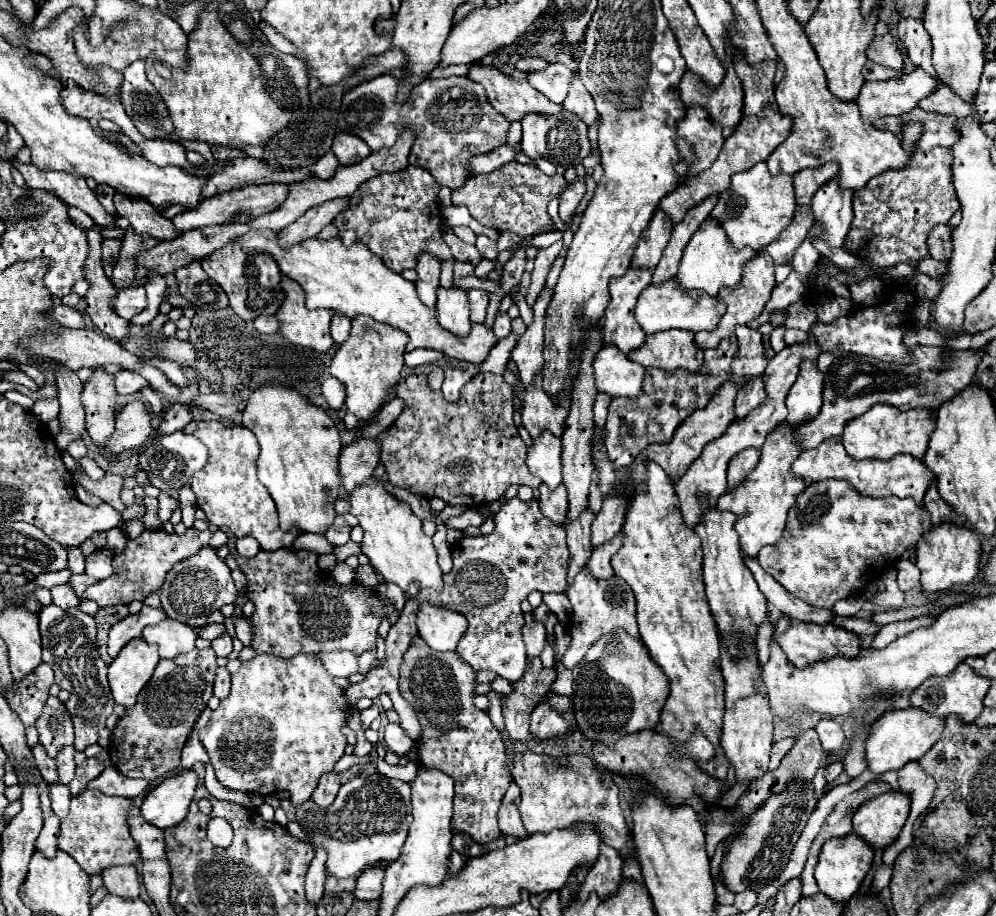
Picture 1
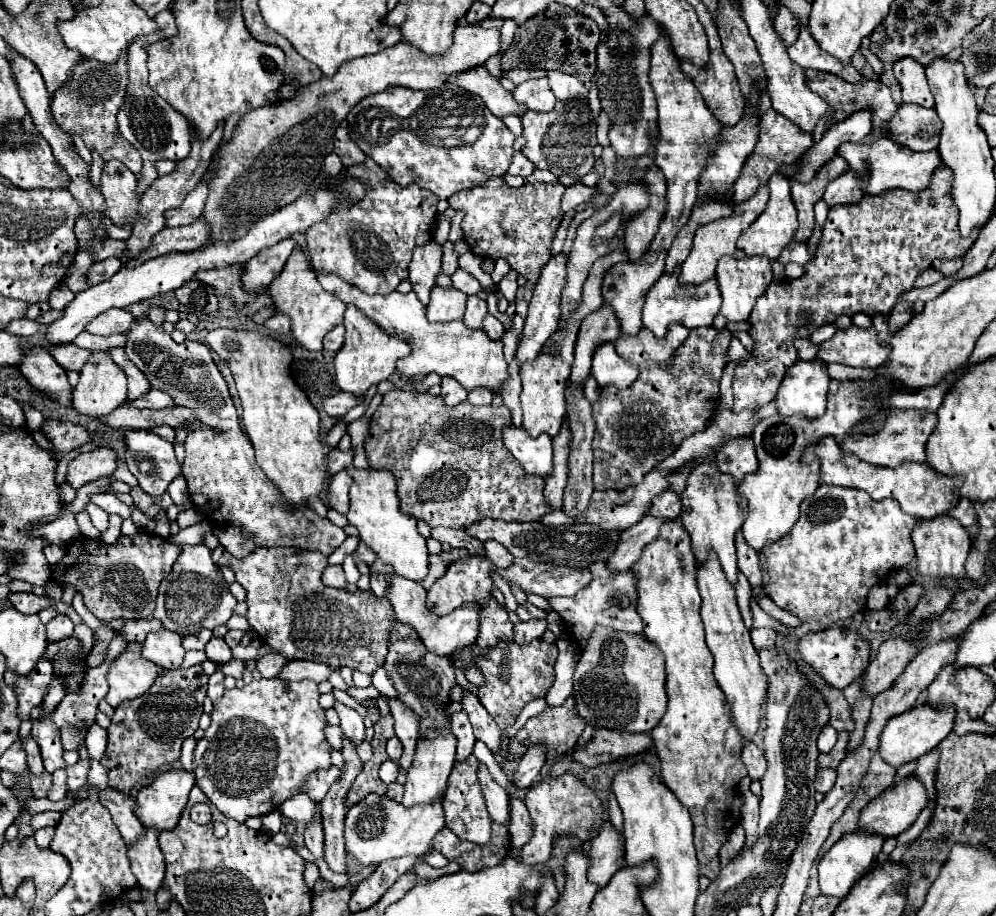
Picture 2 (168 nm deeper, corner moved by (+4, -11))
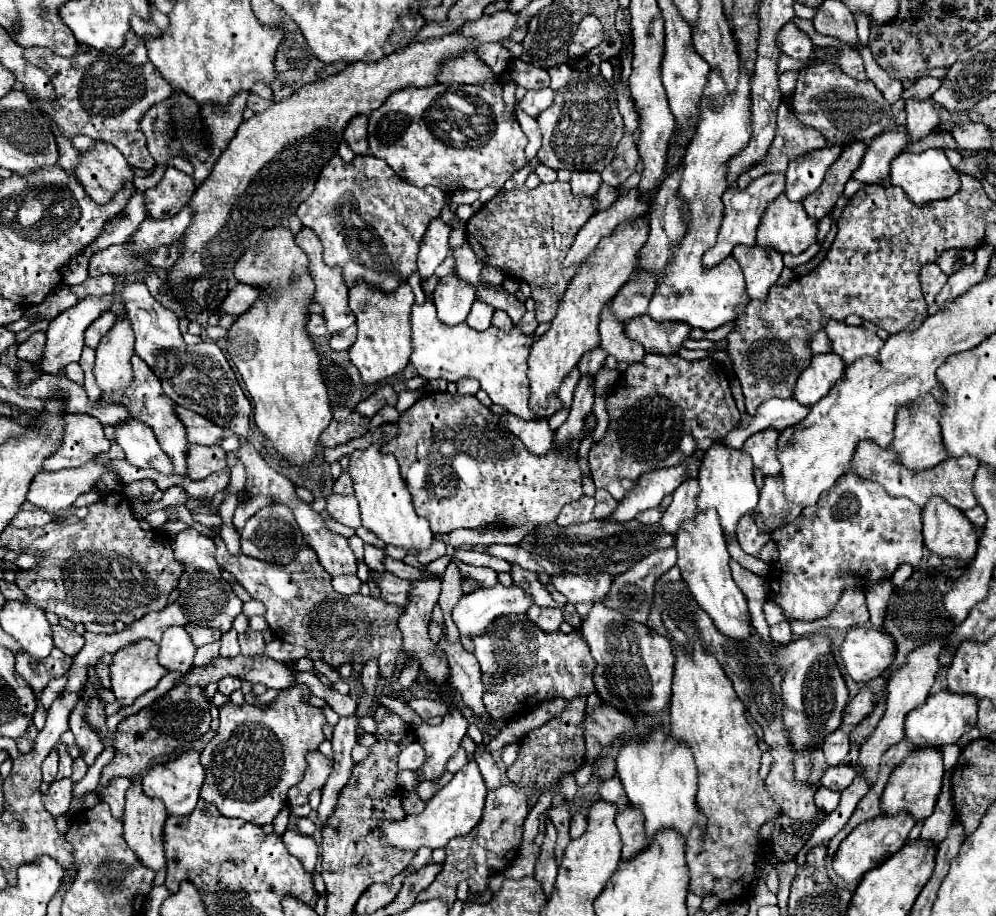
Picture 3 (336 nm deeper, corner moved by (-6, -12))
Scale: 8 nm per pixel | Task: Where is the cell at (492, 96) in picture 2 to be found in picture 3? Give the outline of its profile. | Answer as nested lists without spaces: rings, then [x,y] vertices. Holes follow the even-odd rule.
[[[475,52],[447,60],[437,76],[439,82],[457,82],[457,84],[487,84],[495,82],[495,76],[487,64],[483,64]]]

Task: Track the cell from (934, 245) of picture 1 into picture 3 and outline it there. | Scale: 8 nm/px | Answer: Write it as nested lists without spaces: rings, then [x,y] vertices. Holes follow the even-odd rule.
[[[947,250],[947,252],[943,252],[943,254],[939,256],[937,264],[939,264],[939,268],[941,268],[947,276],[951,276],[951,274],[955,274],[959,268],[963,268],[963,266],[967,266],[967,264],[973,264],[973,260],[975,260],[975,254],[969,252],[969,250]]]

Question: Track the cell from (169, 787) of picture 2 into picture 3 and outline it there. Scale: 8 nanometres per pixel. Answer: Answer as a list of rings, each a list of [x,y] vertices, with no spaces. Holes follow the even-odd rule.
[[[189,750],[189,752],[181,754],[177,760],[153,766],[145,774],[141,784],[143,784],[143,792],[149,798],[157,798],[165,804],[169,816],[187,816],[193,812],[193,808],[199,800],[199,790],[203,786],[203,778],[205,778],[205,772],[203,772],[203,766],[199,762],[199,752]]]

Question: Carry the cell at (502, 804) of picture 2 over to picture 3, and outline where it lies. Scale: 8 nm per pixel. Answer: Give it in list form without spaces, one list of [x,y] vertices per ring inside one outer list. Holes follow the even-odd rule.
[[[477,752],[475,762],[479,764],[479,770],[481,770],[481,776],[483,776],[487,788],[489,790],[499,788],[501,786],[501,772],[499,772],[493,756],[489,752]]]

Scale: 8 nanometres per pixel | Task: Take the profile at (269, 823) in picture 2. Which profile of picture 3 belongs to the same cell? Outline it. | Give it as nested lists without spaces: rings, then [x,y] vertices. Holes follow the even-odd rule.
[[[287,830],[283,834],[283,844],[287,846],[287,850],[293,856],[297,856],[303,862],[303,866],[305,866],[305,870],[309,874],[315,872],[315,864],[317,864],[317,844],[315,844],[315,840],[311,836],[303,836],[303,834],[297,834],[293,830]]]

